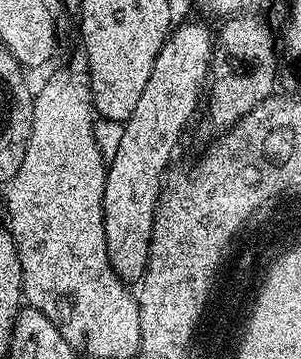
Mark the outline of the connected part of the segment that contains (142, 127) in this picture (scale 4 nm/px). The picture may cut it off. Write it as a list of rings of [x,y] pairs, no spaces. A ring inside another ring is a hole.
[[[186,22],[183,26],[173,27],[170,37],[156,56],[156,64],[152,64],[152,76],[148,76],[148,84],[144,84],[144,93],[140,96],[132,116],[128,116],[128,120],[122,123],[124,137],[120,140],[120,148],[116,148],[116,156],[109,159],[106,167],[104,236],[112,268],[127,284],[137,283],[146,273],[146,265],[150,259],[150,241],[154,231],[154,211],[158,209],[158,199],[162,196],[164,179],[168,174],[166,165],[169,164],[190,117],[197,110],[199,113],[198,97],[201,94],[203,97],[204,87],[208,82],[210,63],[214,57],[214,40],[212,30],[210,32],[202,22]]]

